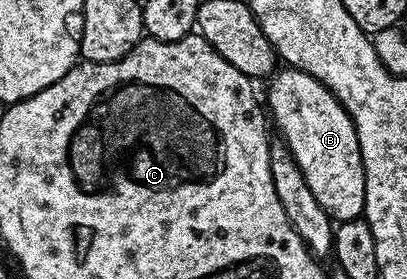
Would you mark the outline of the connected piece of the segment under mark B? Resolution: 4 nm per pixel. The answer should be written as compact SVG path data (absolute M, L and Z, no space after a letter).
M281 67L271 77L266 108L279 135L288 145L306 178L306 186L318 198L318 206L333 221L355 220L364 211L364 167L358 134L350 114L318 78L297 68Z

